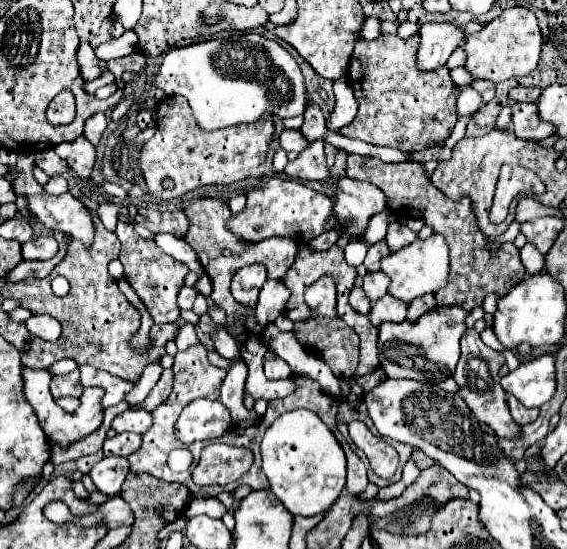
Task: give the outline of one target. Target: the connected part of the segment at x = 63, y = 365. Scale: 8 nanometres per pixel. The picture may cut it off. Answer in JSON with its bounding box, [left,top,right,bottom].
[49,360,77,376]

